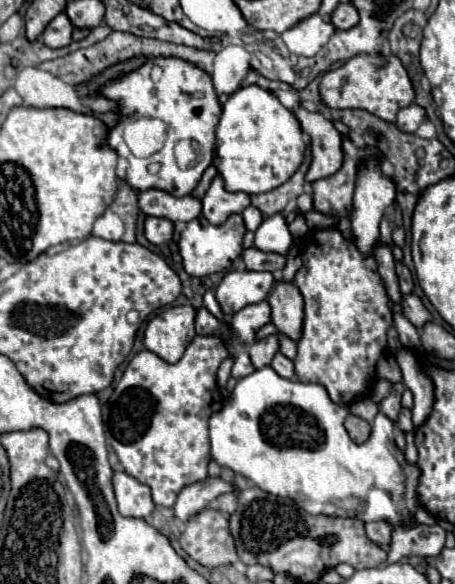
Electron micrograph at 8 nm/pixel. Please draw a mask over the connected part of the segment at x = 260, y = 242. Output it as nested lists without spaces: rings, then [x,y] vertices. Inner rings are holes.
[[[276,213],[276,215],[266,217],[262,221],[262,225],[256,231],[254,245],[260,251],[282,253],[282,255],[290,253],[290,249],[294,245],[294,239],[292,239],[292,233],[290,233],[288,223],[286,223],[286,219],[284,219],[282,213]]]

